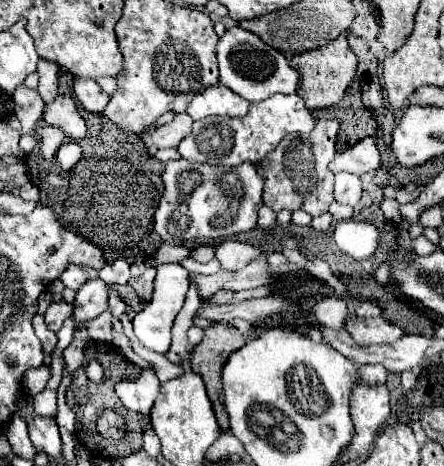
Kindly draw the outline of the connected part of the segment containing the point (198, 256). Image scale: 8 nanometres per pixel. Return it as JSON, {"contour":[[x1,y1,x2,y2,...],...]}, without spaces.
{"contour":[[199,246,199,248,195,248,193,252,191,252,191,256,197,260,197,262,209,262,209,260,213,260,215,258,215,252,213,252,213,248,211,246]]}

